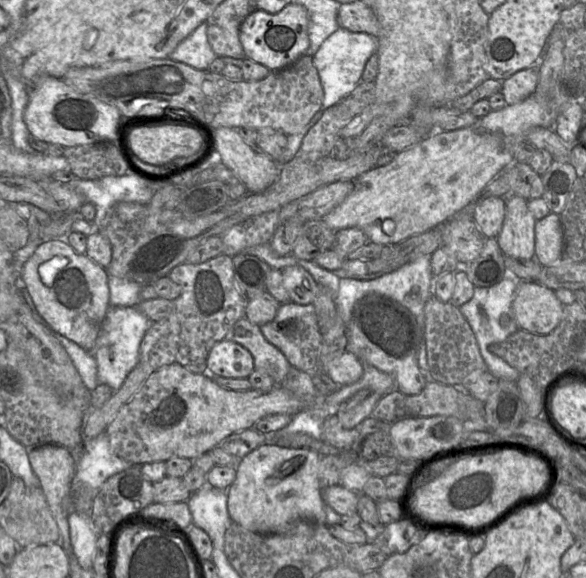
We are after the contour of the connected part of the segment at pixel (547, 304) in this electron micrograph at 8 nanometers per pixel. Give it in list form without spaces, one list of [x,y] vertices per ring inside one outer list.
[[[521,280],[514,293],[512,310],[519,329],[549,334],[560,323],[564,305],[555,291],[536,281]]]

